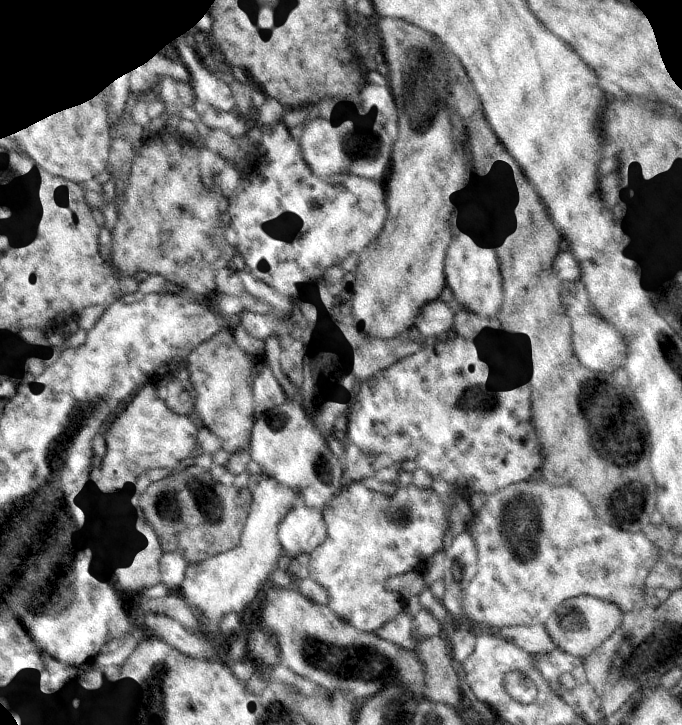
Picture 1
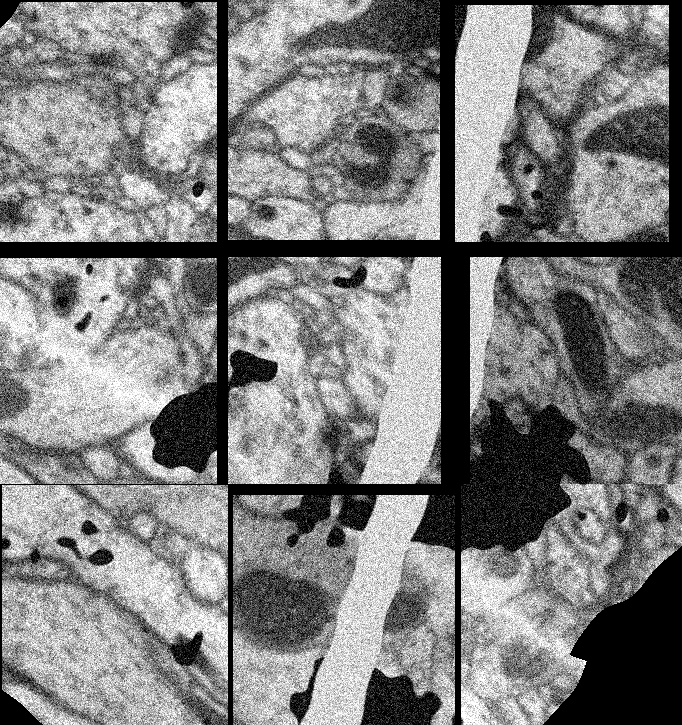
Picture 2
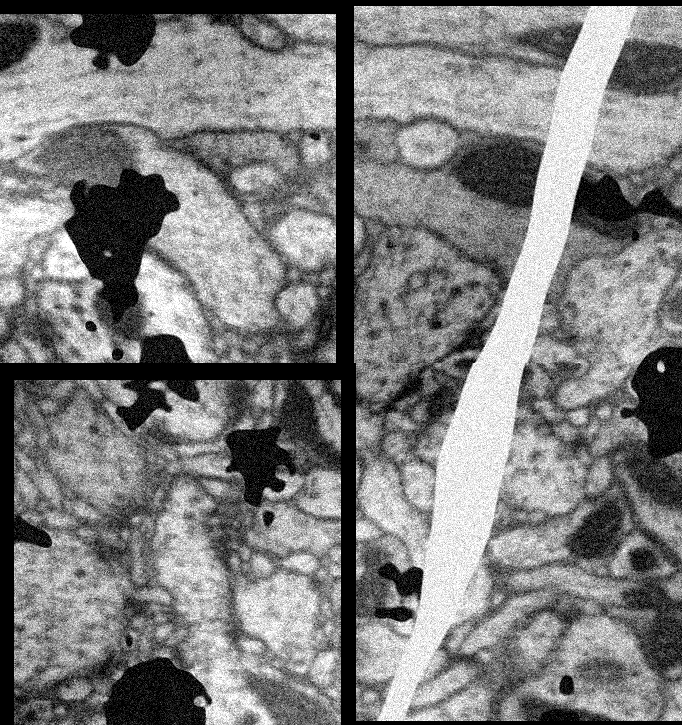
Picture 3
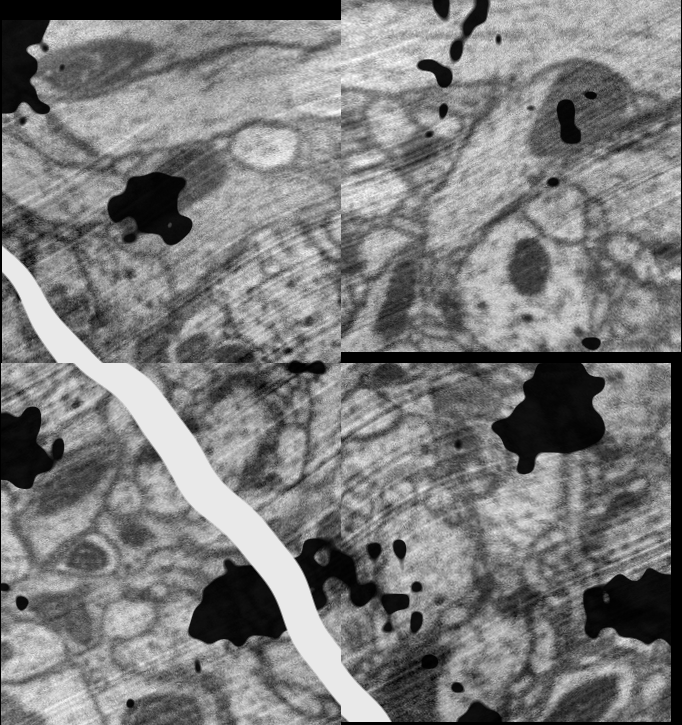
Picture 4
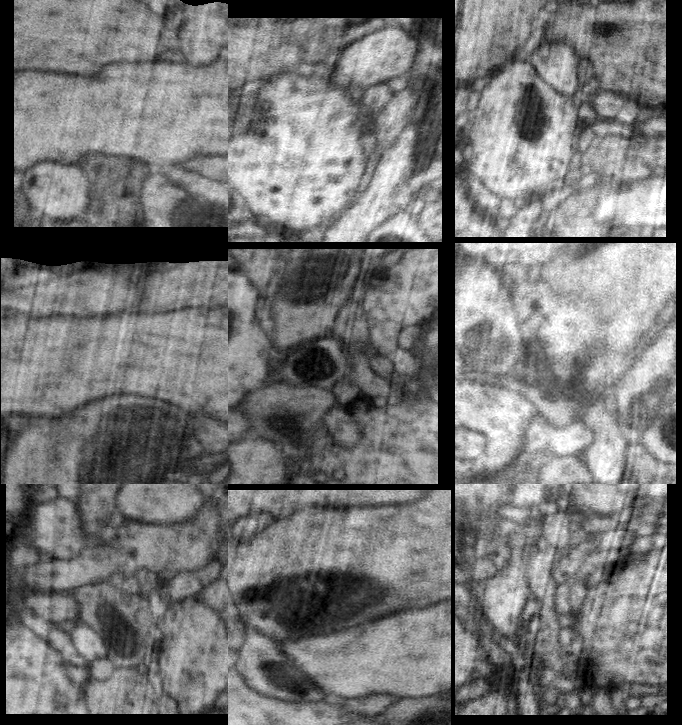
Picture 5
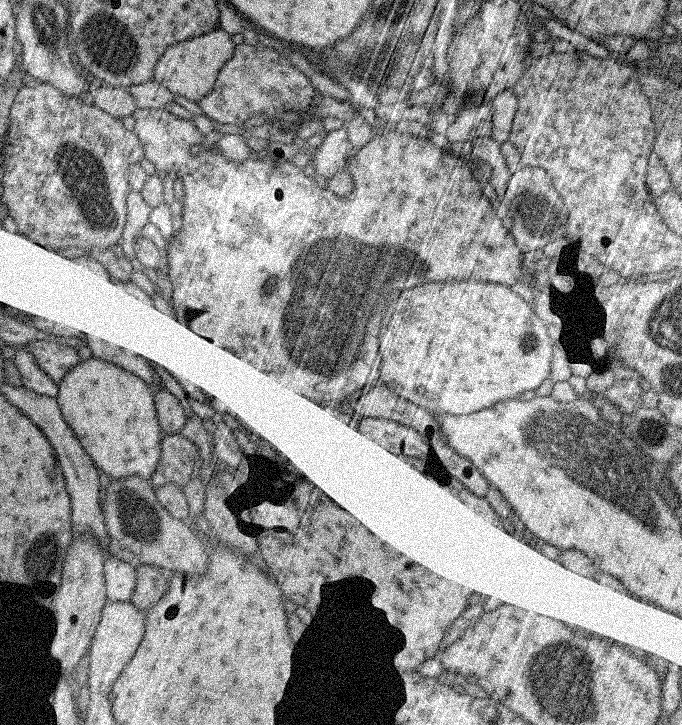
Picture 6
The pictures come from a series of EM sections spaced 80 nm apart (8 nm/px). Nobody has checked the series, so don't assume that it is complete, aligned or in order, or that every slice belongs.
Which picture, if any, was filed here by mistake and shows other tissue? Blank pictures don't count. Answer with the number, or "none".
6

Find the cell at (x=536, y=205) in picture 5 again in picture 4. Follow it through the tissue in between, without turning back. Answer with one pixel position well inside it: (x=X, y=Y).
(x=429, y=714)

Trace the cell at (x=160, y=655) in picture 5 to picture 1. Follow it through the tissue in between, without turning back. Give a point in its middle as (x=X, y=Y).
(x=145, y=434)

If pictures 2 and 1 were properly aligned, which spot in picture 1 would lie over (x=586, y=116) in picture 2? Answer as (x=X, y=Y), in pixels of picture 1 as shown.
(x=132, y=660)

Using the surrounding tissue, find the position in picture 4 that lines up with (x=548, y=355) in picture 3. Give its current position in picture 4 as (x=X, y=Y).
(x=199, y=339)

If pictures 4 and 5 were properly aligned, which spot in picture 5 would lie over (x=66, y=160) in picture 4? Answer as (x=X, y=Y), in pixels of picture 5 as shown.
(x=273, y=699)

